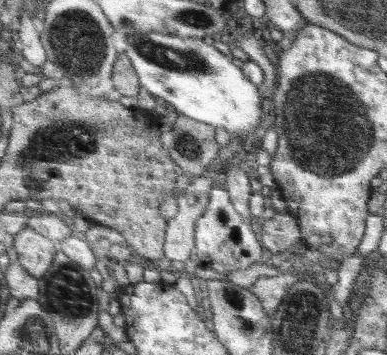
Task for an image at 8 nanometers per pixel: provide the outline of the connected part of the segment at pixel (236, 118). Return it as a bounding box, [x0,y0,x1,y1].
[124,32,263,136]

